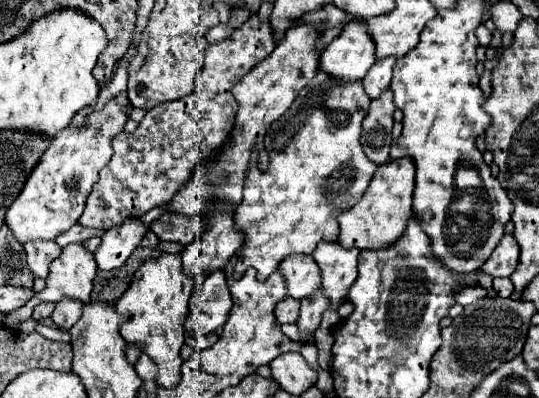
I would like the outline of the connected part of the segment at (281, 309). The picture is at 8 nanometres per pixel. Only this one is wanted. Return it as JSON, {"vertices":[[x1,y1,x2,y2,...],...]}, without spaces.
{"vertices":[[285,298,275,306,275,318,279,324,295,324,299,318,299,300]]}

